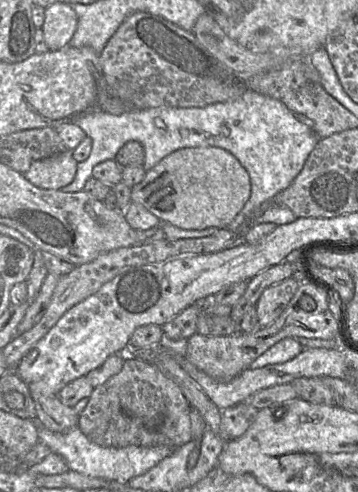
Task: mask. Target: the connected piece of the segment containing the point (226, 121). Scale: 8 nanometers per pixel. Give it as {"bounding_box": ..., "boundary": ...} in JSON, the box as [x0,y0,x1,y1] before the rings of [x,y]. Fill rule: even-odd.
{"bounding_box":[61,90,320,242],"boundary":[[[247,90],[233,100],[214,103],[205,107],[149,107],[130,109],[121,115],[96,111],[77,119],[74,123],[84,130],[86,136],[92,139],[92,149],[88,158],[78,163],[74,180],[61,188],[63,192],[82,191],[88,179],[92,177],[93,168],[101,162],[114,160],[120,148],[129,141],[138,141],[143,145],[145,152],[143,167],[146,172],[157,165],[164,157],[181,148],[219,147],[230,152],[246,169],[251,182],[250,198],[227,227],[231,231],[240,233],[240,242],[244,242],[244,234],[252,225],[271,222],[278,226],[291,223],[297,219],[297,216],[288,207],[273,204],[273,198],[293,182],[302,170],[309,154],[320,140],[314,129],[300,122],[284,103],[252,90]]]}

